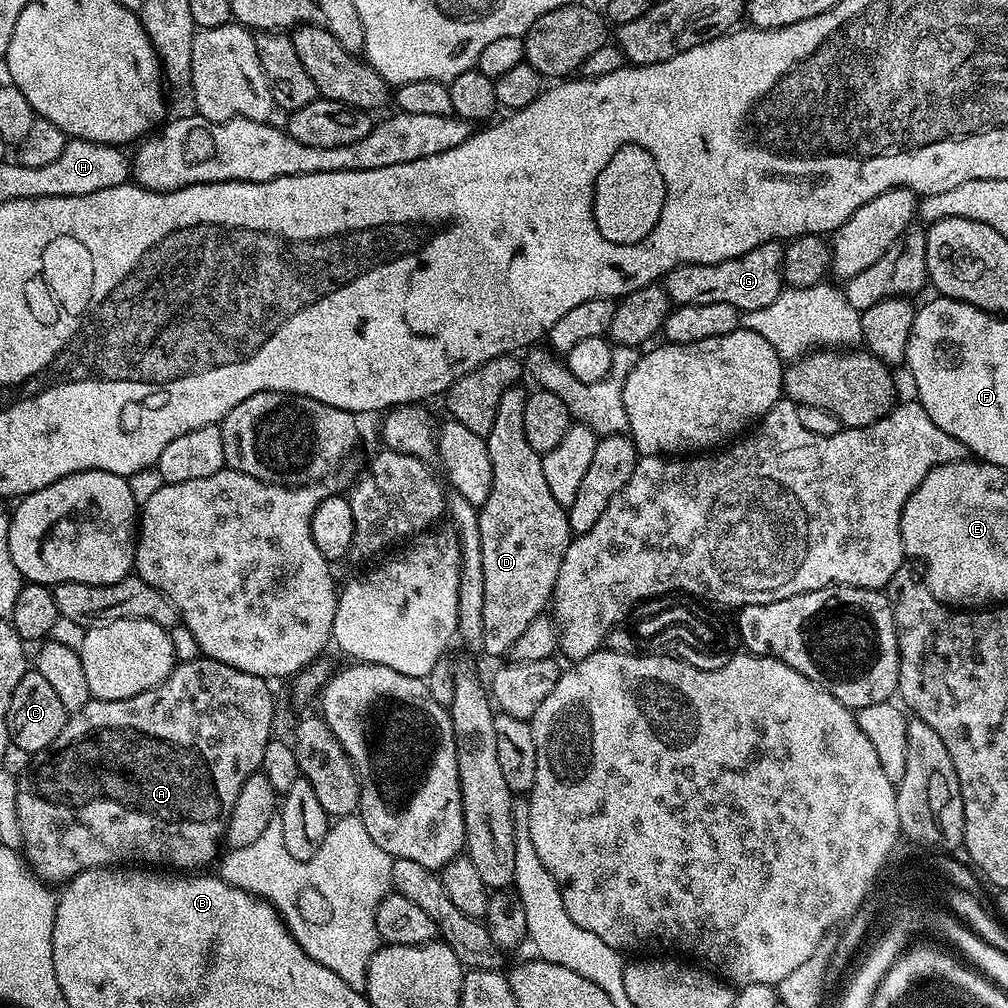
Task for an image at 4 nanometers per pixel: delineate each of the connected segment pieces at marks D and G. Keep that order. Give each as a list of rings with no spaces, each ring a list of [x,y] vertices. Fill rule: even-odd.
[[[513,386],[505,390],[502,398],[498,398],[498,410],[494,414],[494,426],[490,426],[490,434],[486,437],[488,449],[490,450],[490,470],[492,471],[492,485],[490,486],[490,496],[486,498],[484,504],[479,505],[480,525],[478,534],[482,534],[482,634],[484,635],[484,652],[492,656],[504,656],[524,635],[528,632],[528,627],[535,625],[539,621],[542,613],[549,607],[552,599],[554,582],[558,578],[558,570],[562,566],[562,558],[566,554],[570,541],[574,533],[568,525],[568,513],[565,508],[550,494],[550,486],[546,486],[546,474],[542,474],[542,456],[535,452],[526,442],[526,426],[522,426],[522,418],[526,418],[526,398],[528,392],[520,389],[520,386]]]
[[[771,240],[754,250],[717,264],[680,264],[663,277],[662,287],[666,290],[669,301],[673,305],[705,304],[706,302],[730,302],[730,306],[739,308],[741,313],[762,310],[762,306],[770,306],[774,298],[782,290],[782,269],[784,267],[784,244],[779,240]]]

